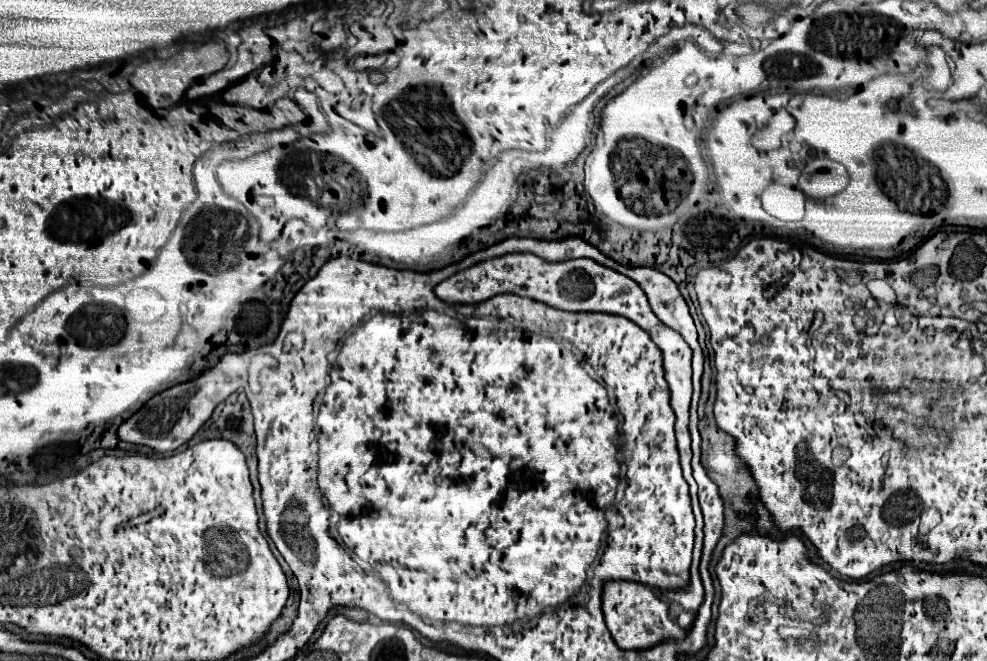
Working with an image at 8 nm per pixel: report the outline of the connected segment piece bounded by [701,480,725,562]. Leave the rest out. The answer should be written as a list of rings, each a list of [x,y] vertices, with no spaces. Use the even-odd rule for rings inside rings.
[[[711,480],[711,486],[705,486],[705,508],[703,510],[703,518],[705,518],[705,540],[709,540],[709,562],[711,562],[711,554],[719,542],[719,538],[723,536],[723,528],[725,528],[725,508],[723,508],[723,498],[719,494],[719,488],[715,486],[715,482]]]

